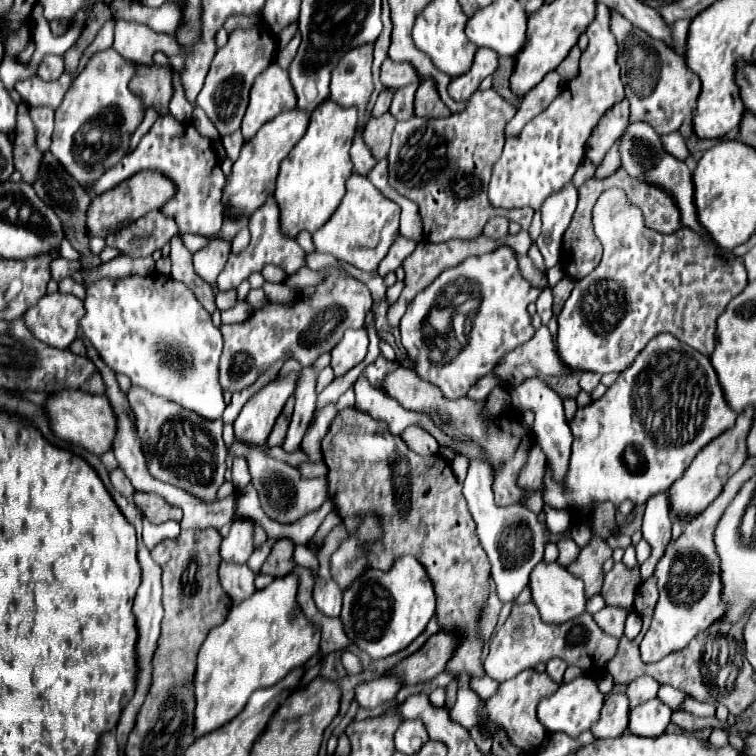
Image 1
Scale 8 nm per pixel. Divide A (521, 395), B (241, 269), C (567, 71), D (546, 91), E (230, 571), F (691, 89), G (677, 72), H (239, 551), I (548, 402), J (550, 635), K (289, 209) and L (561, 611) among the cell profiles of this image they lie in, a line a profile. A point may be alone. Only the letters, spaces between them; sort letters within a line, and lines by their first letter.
A I
B
C
D
E
F G
H
J
K
L

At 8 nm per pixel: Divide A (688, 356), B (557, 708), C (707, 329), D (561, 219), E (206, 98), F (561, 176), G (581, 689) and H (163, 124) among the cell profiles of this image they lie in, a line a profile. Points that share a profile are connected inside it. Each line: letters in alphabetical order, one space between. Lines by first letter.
A
B G
C
D
E
F
H

